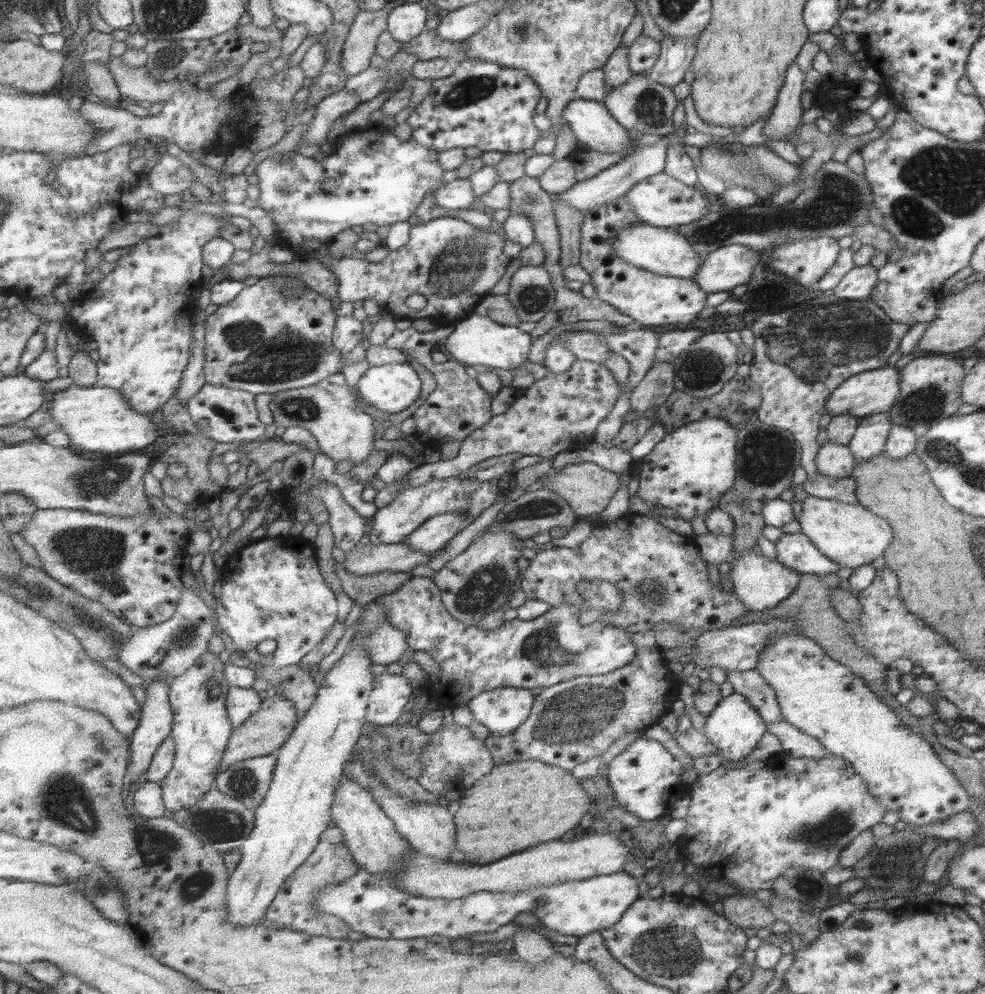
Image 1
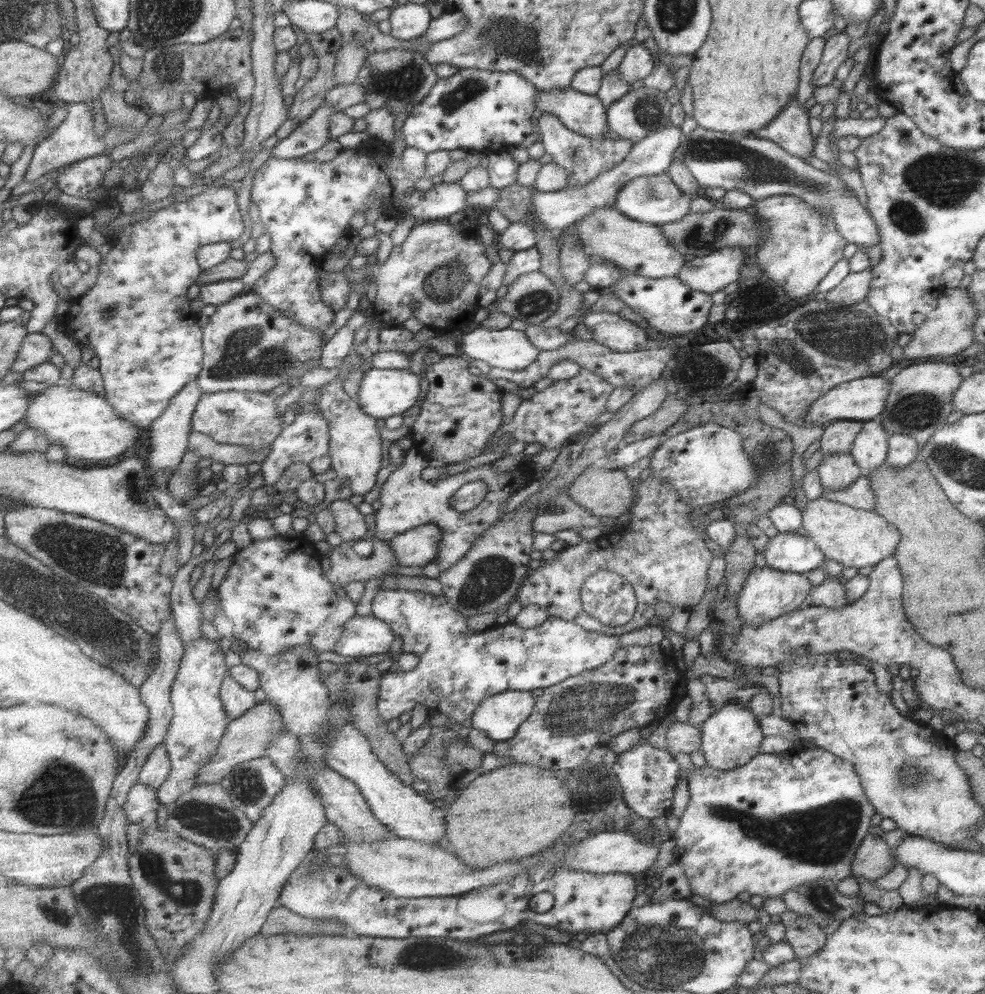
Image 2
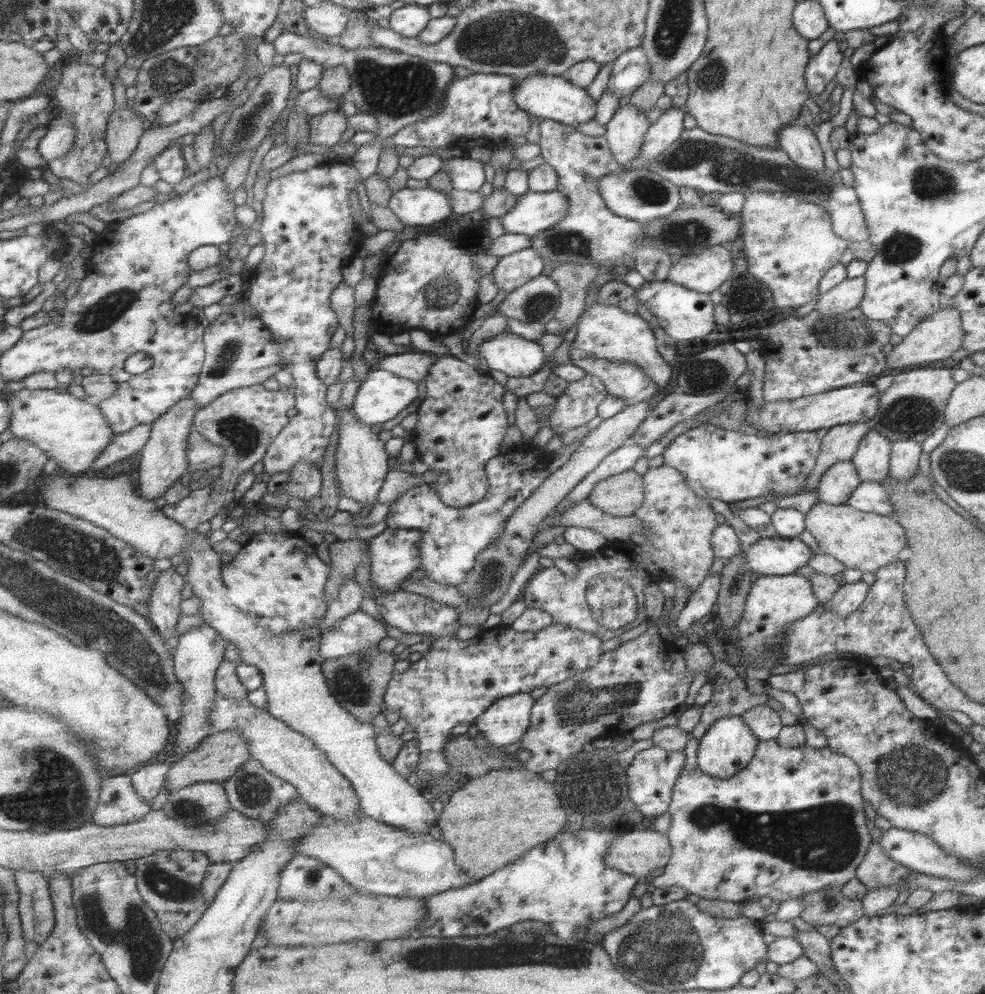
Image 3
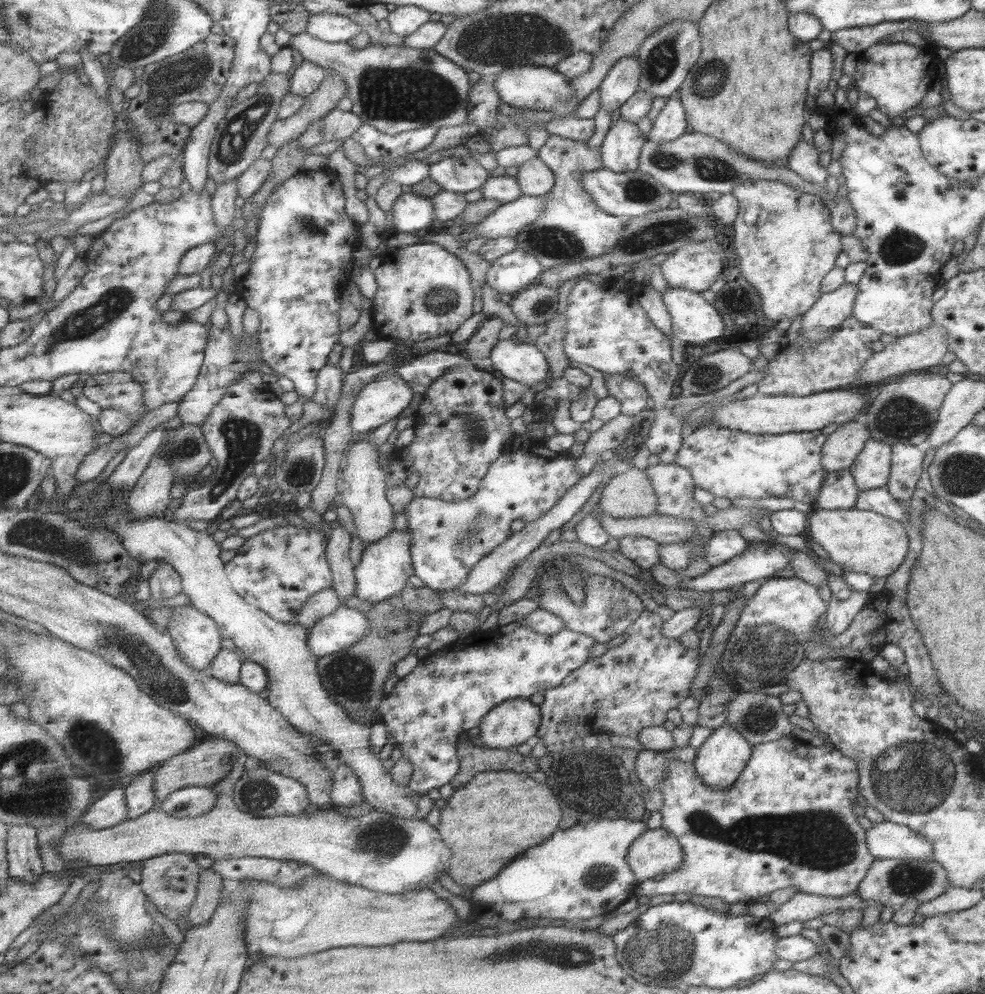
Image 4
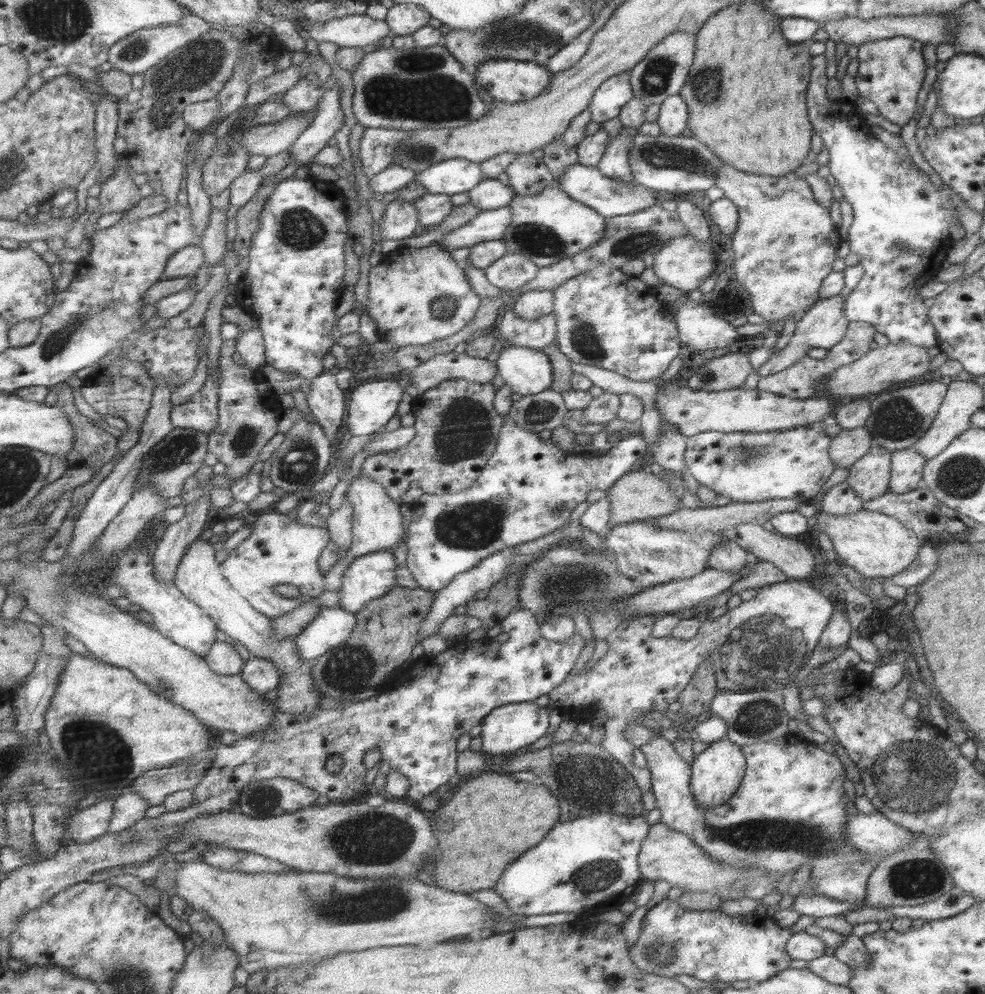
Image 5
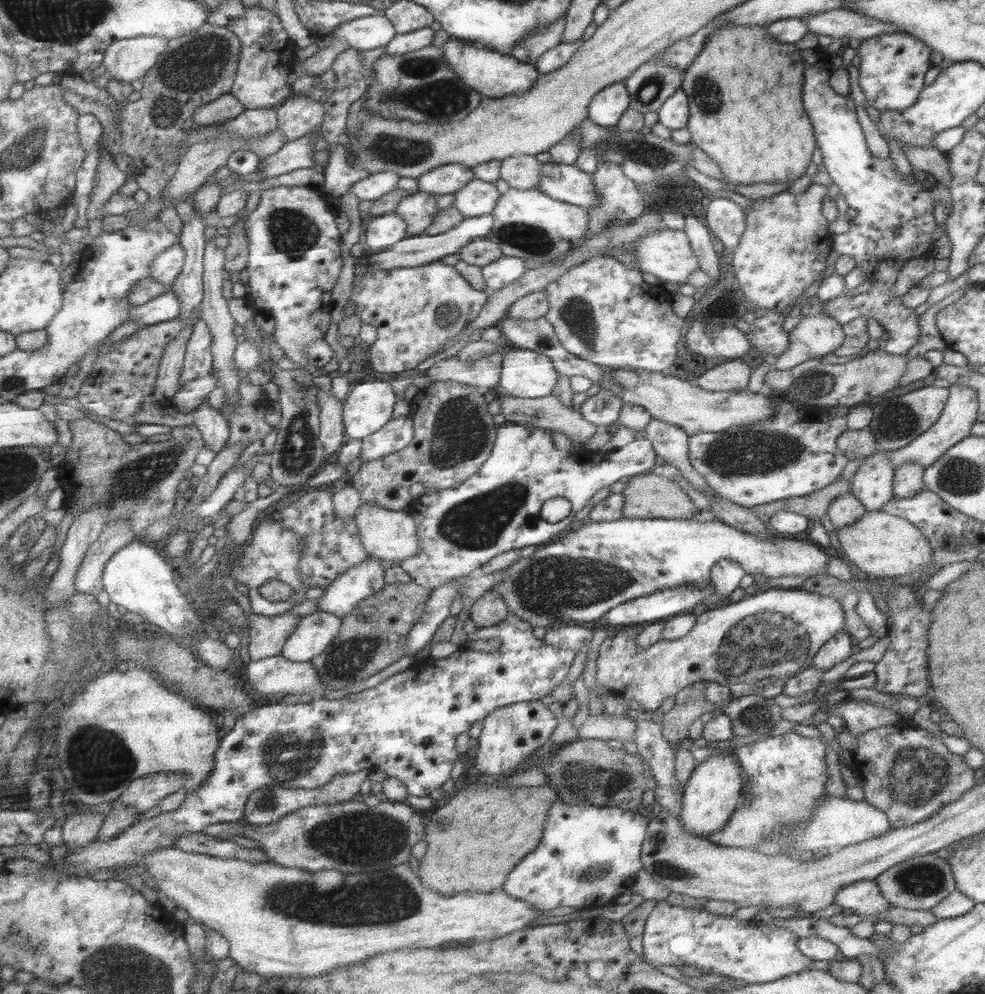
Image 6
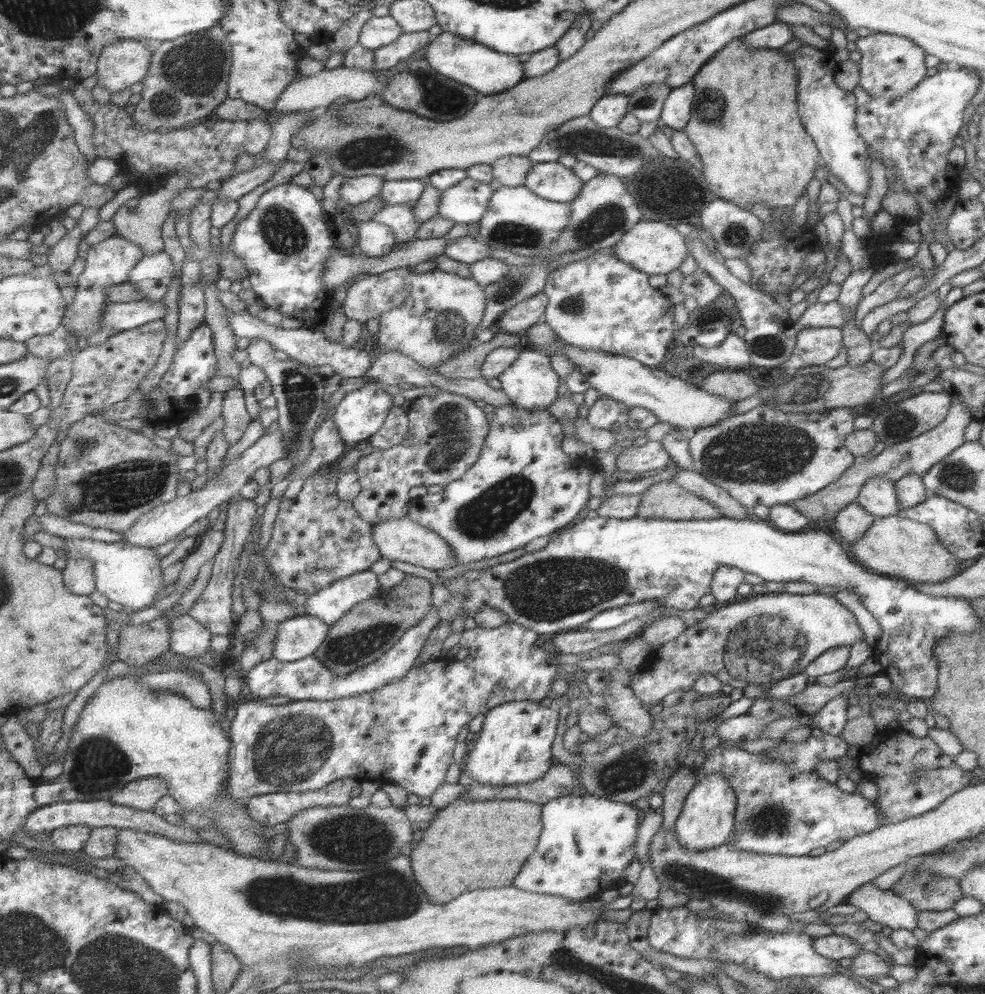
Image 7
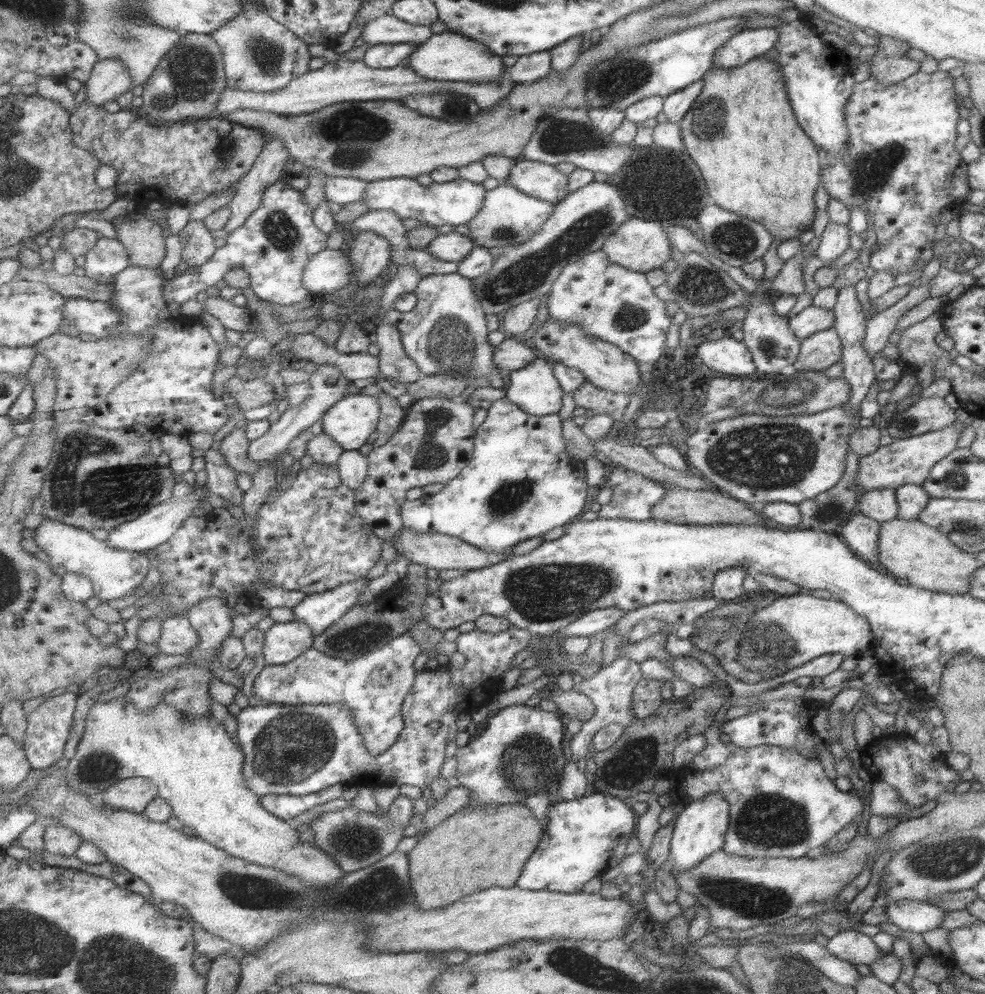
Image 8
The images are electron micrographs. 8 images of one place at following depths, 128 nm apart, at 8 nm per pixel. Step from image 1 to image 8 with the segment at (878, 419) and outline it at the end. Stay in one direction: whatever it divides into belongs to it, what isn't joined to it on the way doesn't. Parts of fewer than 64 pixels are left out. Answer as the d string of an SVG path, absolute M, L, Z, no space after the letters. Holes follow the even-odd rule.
M891 488L873 489L863 492L857 503L858 512L879 523L893 520L897 516L897 502Z

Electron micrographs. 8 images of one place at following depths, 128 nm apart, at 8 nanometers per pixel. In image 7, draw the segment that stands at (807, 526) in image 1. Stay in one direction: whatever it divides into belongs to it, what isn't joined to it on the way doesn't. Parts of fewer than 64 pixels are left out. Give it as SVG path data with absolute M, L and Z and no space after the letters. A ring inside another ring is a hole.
M899 514L873 518L869 528L863 532L863 536L857 542L849 542L849 554L857 562L884 577L912 580L913 582L937 584L945 582L947 578L955 576L967 562L951 554L937 541L937 535L933 529L925 523L909 520Z

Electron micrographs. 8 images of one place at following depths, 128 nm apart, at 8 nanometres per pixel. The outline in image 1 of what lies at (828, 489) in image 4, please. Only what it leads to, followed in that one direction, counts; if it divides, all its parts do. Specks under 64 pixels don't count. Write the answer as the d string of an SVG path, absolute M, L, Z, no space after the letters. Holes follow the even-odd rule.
M827 441L818 446L816 454L818 474L825 474L835 479L851 477L853 464L855 459L847 445Z

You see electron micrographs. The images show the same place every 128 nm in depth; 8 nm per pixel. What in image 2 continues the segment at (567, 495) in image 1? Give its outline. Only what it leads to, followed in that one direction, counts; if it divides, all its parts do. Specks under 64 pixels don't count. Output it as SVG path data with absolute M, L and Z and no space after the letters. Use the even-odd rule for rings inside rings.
M591 464L579 474L569 494L581 507L596 517L616 518L628 511L632 483L624 471L605 470L601 464Z

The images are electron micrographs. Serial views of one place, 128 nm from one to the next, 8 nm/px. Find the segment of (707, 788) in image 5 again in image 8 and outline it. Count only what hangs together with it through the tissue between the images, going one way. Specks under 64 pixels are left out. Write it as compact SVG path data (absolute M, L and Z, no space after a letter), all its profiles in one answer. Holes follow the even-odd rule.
M707 794L703 798L691 800L684 804L684 810L676 816L672 824L672 837L670 840L669 854L673 868L677 872L683 872L691 868L693 864L701 862L709 854L719 850L723 846L725 833L729 823L729 804L721 794Z

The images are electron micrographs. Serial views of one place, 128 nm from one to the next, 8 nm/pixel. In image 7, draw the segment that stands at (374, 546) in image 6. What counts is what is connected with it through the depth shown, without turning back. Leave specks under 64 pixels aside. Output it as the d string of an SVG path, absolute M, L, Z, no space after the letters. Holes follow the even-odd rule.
M403 516L403 518L389 518L379 524L373 525L373 539L381 549L381 556L391 560L402 561L403 564L409 563L415 566L429 568L436 572L441 569L449 569L457 564L457 557L449 541L443 538L437 531L425 528L419 522Z

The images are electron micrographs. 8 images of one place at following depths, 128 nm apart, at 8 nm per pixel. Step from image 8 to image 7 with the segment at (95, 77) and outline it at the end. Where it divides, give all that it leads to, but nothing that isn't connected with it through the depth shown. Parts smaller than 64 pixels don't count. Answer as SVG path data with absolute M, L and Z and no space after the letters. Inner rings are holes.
M123 39L104 48L96 72L97 83L117 94L143 81L153 62L153 50L141 39Z

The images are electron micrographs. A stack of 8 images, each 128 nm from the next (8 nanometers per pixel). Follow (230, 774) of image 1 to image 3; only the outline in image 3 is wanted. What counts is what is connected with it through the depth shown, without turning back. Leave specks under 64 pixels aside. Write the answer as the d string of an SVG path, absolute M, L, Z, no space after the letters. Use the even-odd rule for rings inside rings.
M255 758L245 762L245 765L241 765L240 769L224 782L224 787L234 810L254 820L267 822L279 817L281 806L287 806L293 800L300 798L299 791L293 783L287 782L284 778L279 778L277 774L267 770Z

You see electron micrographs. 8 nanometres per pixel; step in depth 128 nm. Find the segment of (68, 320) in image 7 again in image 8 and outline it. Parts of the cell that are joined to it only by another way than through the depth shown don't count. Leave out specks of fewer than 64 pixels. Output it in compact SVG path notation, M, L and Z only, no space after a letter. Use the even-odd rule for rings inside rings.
M101 237L98 244L86 255L86 276L98 284L111 284L117 274L131 265L129 252L118 239Z

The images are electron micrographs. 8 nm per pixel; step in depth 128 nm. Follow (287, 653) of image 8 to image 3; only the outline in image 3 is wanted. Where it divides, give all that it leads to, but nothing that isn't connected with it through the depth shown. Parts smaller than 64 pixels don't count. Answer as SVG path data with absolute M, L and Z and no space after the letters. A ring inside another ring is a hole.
M361 610L337 621L322 633L321 654L334 659L377 646L387 637L387 628Z

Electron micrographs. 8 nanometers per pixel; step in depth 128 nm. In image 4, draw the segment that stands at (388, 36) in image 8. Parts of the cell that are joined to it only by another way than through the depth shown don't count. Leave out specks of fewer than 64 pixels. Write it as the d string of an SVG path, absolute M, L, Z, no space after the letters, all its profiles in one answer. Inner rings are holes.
M311 14L307 32L325 42L348 42L363 32L363 26L341 14Z

